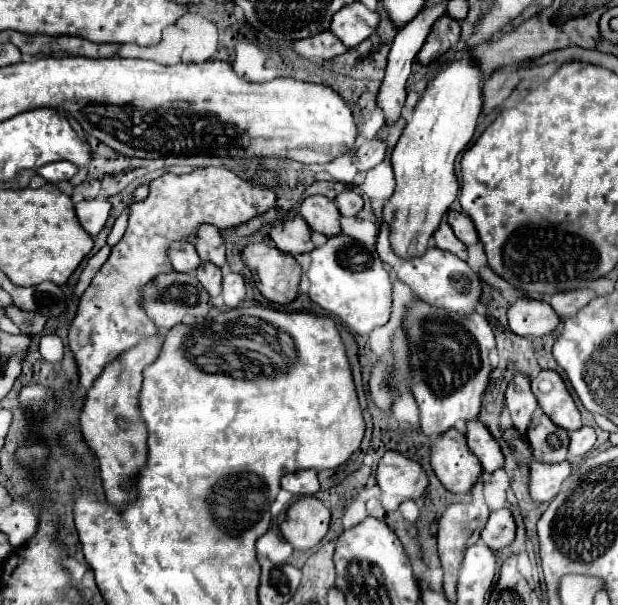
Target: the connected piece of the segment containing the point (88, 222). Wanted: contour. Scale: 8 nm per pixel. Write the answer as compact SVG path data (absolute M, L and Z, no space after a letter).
M92 199L92 201L80 201L76 205L76 215L78 215L78 221L80 225L92 235L96 237L106 219L108 219L108 213L110 213L110 203L106 199Z

